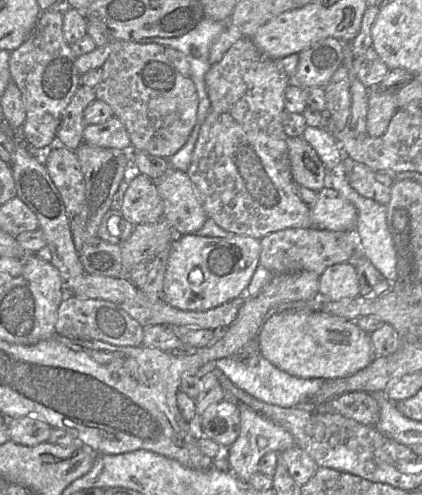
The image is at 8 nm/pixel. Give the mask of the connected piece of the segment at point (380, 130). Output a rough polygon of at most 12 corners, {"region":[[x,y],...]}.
{"region":[[369,88],[366,133],[382,136],[397,109],[395,93]]}

